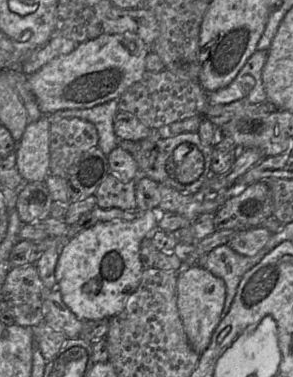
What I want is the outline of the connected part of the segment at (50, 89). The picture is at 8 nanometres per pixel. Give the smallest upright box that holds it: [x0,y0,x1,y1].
[27,33,149,115]

